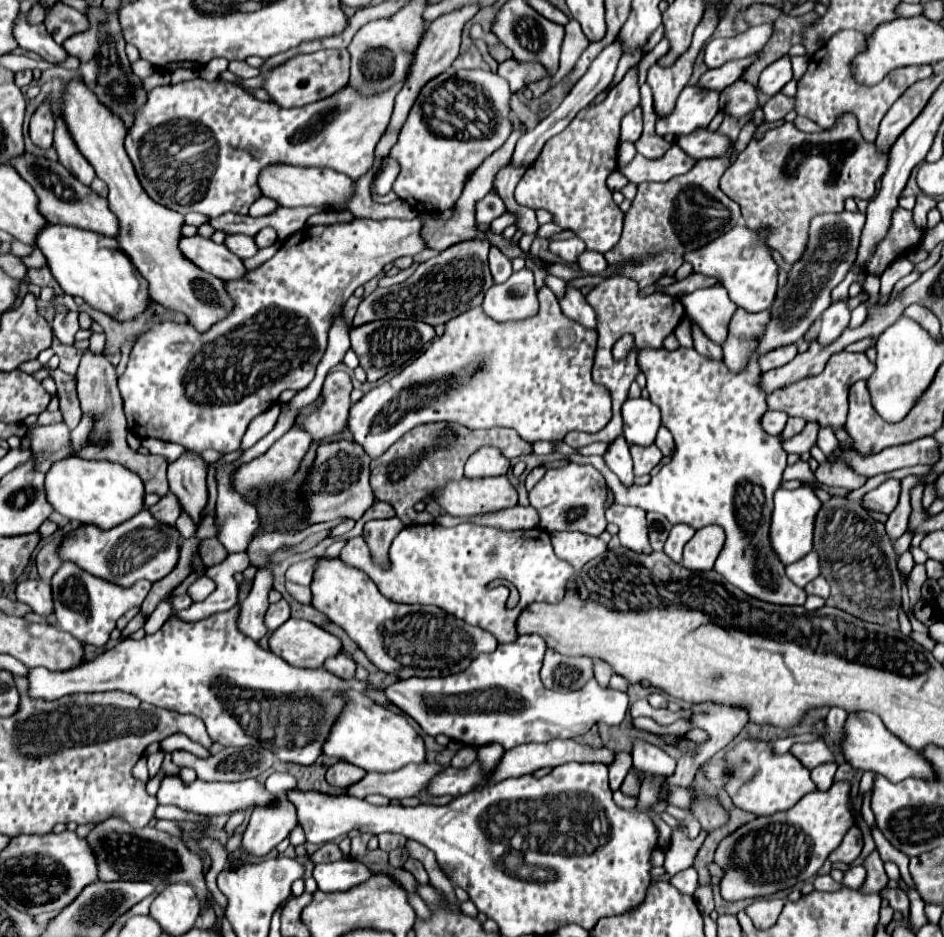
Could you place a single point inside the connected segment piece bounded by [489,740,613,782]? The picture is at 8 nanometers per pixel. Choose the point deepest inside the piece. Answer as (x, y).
(522, 760)

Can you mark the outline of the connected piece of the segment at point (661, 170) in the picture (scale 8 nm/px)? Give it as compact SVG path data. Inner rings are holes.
M673 144L665 156L649 160L641 154L637 154L631 164L627 164L625 168L619 168L621 174L625 174L629 178L629 182L641 184L641 182L667 182L675 176L681 176L685 172L689 172L693 168L697 160L687 156L677 144Z

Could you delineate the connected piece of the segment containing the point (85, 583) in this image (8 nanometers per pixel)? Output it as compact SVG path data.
M63 562L59 572L51 580L53 600L55 600L55 616L57 626L63 632L73 634L83 644L105 646L109 634L115 630L115 622L131 608L141 608L143 598L147 598L151 590L151 582L139 580L131 588L121 588L111 582L103 582L101 578L93 578L71 562Z

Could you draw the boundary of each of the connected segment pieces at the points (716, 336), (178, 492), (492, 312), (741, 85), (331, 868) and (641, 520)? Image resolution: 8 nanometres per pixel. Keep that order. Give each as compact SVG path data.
M723 286L695 290L683 296L681 302L689 320L695 322L707 338L719 346L727 340L727 324L731 322L731 314L735 314L737 306L731 302Z
M187 450L183 458L177 458L169 464L167 470L169 490L179 498L181 506L189 512L189 516L199 522L201 510L207 504L207 462L201 454Z
M529 268L513 272L505 284L493 284L483 300L483 312L495 322L519 322L537 310L537 290Z
M739 78L739 82L733 82L731 86L727 86L721 92L719 112L733 116L737 120L743 116L749 116L749 120L755 126L761 126L765 122L765 114L763 114L763 108L759 106L759 98L757 98L757 88L749 82L745 82L745 78Z
M337 860L327 864L317 864L313 870L313 878L323 892L349 890L365 882L371 876L369 868L357 860Z
M611 504L605 512L607 522L613 522L619 526L619 540L621 546L629 550L639 550L639 552L651 552L649 538L647 538L647 512L631 506L619 506Z

